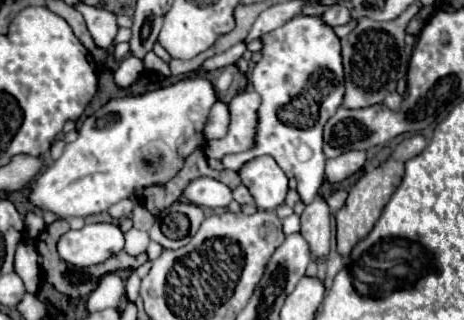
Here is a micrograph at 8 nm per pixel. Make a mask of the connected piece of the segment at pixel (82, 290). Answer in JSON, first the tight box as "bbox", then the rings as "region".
{"bbox":[37,220,129,298],"region":[[[57,220],[57,222],[49,224],[49,226],[39,234],[39,238],[37,238],[37,252],[39,252],[41,258],[43,258],[43,262],[41,262],[41,276],[43,276],[45,282],[53,284],[61,294],[67,294],[69,298],[87,296],[87,294],[91,294],[91,292],[97,288],[101,276],[105,276],[105,274],[109,274],[109,272],[115,272],[115,270],[121,270],[121,268],[129,268],[129,266],[127,266],[129,256],[125,256],[125,254],[117,254],[117,256],[113,256],[113,258],[101,262],[99,266],[89,266],[89,268],[75,268],[75,266],[65,264],[65,262],[59,258],[55,244],[57,244],[57,240],[61,238],[61,234],[65,234],[67,230],[69,230],[69,222],[67,222],[67,220]]]}

